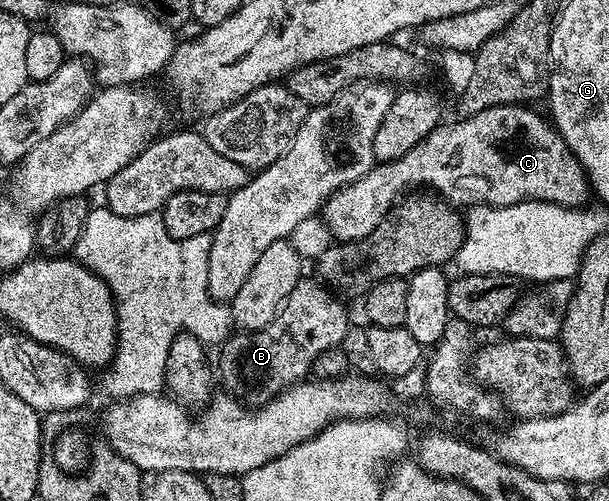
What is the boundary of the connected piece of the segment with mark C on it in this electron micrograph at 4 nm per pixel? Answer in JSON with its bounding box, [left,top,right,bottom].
[323,103,591,243]

